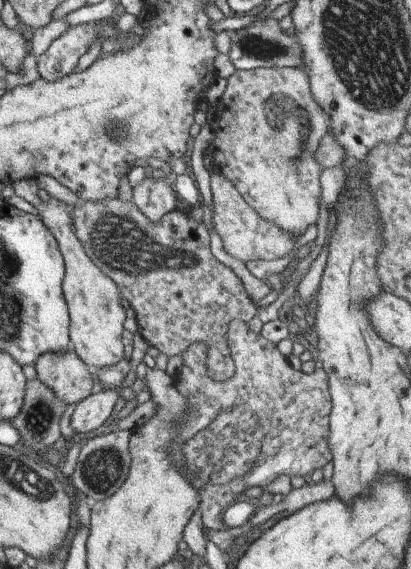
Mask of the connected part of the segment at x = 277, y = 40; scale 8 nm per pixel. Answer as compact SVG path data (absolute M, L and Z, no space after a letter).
M267 17L264 20L240 29L229 37L231 39L231 52L228 57L231 59L235 70L247 70L257 67L299 67L302 52L297 44L296 36L291 32L283 32L279 29L277 21Z

